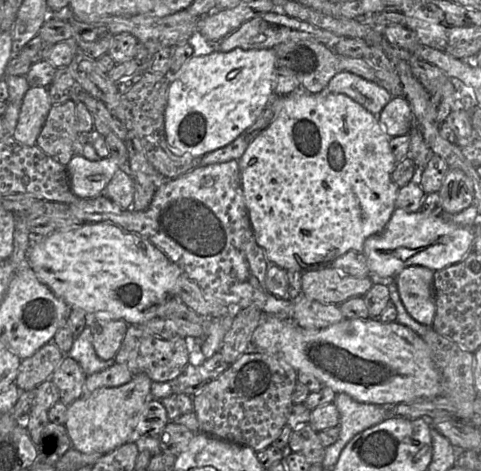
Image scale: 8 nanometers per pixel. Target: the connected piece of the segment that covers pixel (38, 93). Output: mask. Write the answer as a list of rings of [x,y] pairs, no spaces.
[[[30,87],[25,93],[13,138],[26,146],[33,146],[52,107],[46,87]]]

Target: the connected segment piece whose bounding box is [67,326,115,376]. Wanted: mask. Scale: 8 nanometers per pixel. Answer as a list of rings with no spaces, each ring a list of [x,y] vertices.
[[[88,326],[74,338],[73,345],[67,355],[80,364],[87,376],[115,364],[114,359],[105,361],[97,356],[92,343],[92,331]]]

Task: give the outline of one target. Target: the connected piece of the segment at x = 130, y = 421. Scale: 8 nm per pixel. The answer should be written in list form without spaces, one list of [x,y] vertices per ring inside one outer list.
[[[145,373],[134,375],[133,379],[122,386],[99,388],[93,391],[89,396],[82,396],[67,406],[66,427],[72,442],[72,448],[79,452],[91,454],[106,454],[120,445],[130,441],[134,437],[134,428],[140,412],[150,394],[152,380]]]

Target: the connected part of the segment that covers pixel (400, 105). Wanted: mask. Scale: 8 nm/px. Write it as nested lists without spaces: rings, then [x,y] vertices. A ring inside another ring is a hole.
[[[404,96],[393,97],[378,120],[390,138],[409,133],[414,125],[411,105]]]

